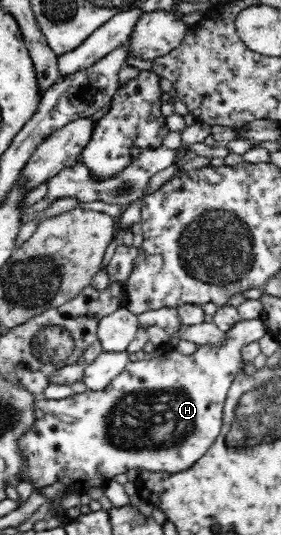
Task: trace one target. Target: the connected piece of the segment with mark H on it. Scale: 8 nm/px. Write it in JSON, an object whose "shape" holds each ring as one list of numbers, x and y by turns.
{"shape":[[242,319,226,332,220,345,198,345,189,355,172,350,159,356,153,351,146,358,127,363,125,370,105,388,87,389,61,400,37,398,35,424,16,441,23,463,21,481,33,483,34,491,52,502,47,518,57,516,56,509,69,494,86,494,91,488,103,487,113,476,133,468,174,473,196,463,219,436,228,390,245,364,241,358,242,348,263,338,265,333,263,319]]}

